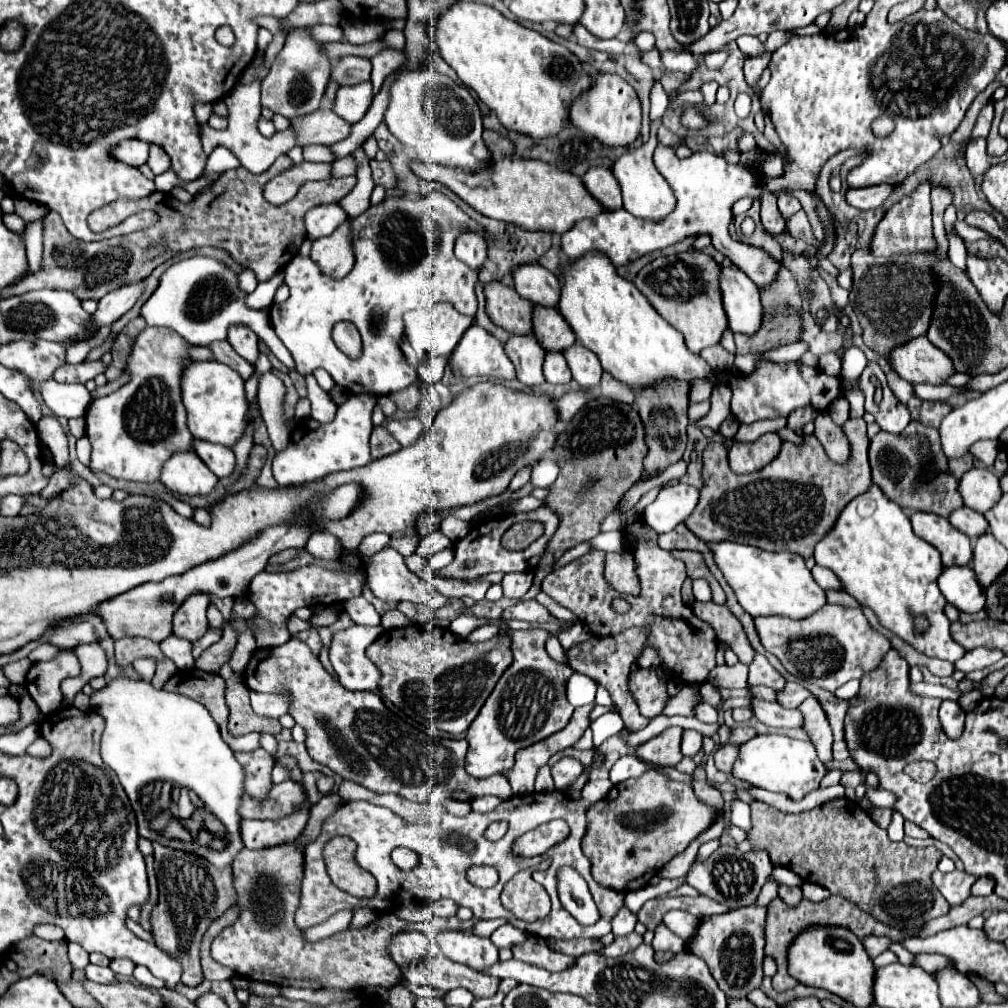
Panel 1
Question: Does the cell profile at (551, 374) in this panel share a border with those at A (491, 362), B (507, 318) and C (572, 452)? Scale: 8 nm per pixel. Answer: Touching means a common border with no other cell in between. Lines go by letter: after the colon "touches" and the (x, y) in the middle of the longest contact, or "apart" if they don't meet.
A: apart
B: apart
C: apart

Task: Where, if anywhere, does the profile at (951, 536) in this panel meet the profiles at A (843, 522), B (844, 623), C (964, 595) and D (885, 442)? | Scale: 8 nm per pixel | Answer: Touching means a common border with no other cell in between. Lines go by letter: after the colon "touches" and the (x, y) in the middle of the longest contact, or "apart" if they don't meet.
A: touches (925, 541)
B: apart
C: touches (957, 564)
D: touches (929, 511)

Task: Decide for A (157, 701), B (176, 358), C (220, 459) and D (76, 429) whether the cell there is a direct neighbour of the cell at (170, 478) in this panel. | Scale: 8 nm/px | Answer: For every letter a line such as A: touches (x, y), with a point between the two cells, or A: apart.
A: apart
B: touches (167, 459)
C: touches (205, 464)
D: apart

